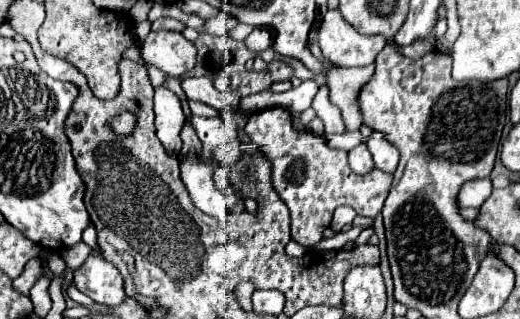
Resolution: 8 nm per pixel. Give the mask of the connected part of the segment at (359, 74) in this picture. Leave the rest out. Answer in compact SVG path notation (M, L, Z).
M375 63L367 67L335 67L327 71L327 87L331 103L335 103L345 121L345 131L357 131L361 127L361 111L357 109L357 93L375 73Z

